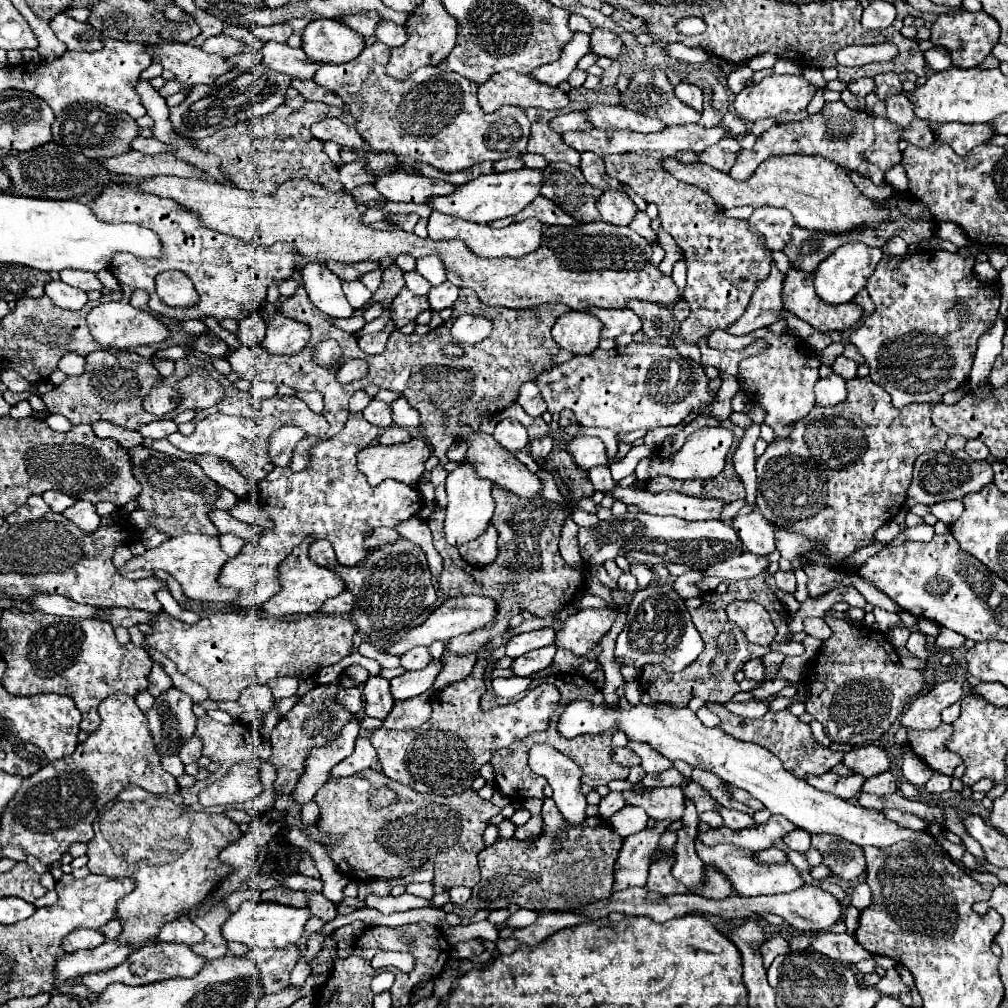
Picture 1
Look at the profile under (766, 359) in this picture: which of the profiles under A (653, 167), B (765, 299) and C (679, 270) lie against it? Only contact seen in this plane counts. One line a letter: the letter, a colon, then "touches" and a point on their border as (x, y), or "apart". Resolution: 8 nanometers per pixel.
A: touches (716, 329)
B: touches (745, 334)
C: apart

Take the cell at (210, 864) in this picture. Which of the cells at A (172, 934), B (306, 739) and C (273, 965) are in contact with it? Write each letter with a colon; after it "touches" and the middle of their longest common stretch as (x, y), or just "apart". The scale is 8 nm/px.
A: touches (165, 924)
B: apart
C: apart

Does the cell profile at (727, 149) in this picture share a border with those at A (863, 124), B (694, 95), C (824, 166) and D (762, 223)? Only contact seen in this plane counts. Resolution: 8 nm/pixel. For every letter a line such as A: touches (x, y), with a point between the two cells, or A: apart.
A: touches (735, 159)
B: apart
C: touches (712, 167)
D: apart

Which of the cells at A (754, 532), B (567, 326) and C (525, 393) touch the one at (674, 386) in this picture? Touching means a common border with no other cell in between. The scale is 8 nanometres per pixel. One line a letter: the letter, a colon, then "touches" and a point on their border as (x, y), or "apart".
A: apart
B: touches (587, 354)
C: touches (540, 395)

